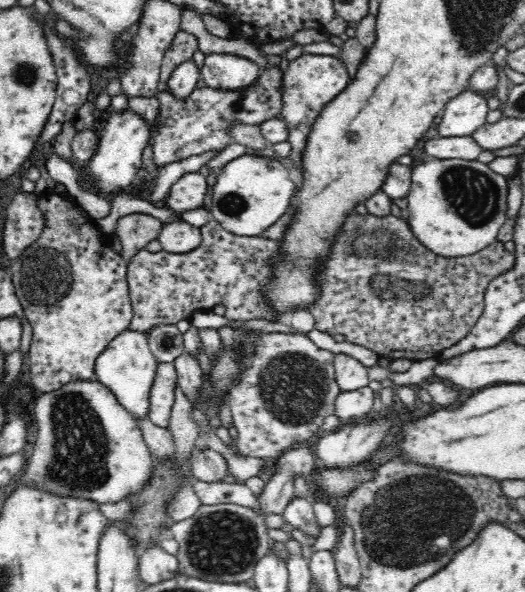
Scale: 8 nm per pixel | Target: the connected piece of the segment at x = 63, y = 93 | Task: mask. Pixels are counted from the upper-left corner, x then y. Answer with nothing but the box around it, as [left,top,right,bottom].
[37,27,91,145]

